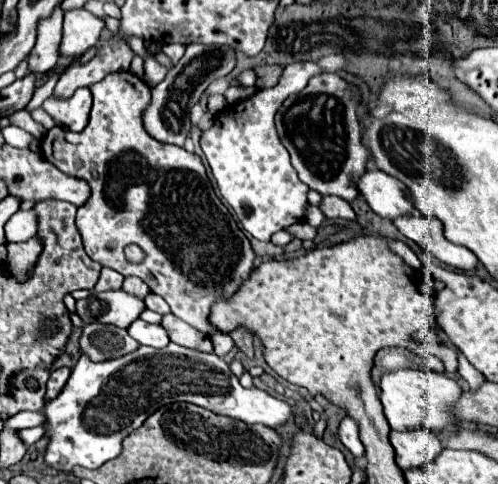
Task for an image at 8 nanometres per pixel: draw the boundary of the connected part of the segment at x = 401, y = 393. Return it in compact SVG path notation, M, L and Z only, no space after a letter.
M406 368L406 370L396 370L390 374L382 376L380 382L382 388L382 406L386 420L392 430L406 432L406 430L418 430L418 428L428 428L436 436L446 432L446 426L456 424L456 402L462 394L462 388L458 386L456 380L448 378L446 374L432 372L432 370L420 370L420 368Z

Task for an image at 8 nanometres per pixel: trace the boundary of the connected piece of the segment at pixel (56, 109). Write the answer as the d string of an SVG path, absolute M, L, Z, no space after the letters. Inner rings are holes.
M86 86L78 88L66 101L51 96L42 104L42 108L54 118L58 126L74 132L80 132L86 126L91 106L92 95Z

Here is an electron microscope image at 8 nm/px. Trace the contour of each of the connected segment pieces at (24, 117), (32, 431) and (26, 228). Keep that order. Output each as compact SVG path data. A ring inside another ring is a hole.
M18 110L18 112L14 112L14 114L8 114L8 120L10 120L10 124L14 124L14 126L18 126L18 128L30 132L30 134L34 134L38 140L40 140L40 138L44 136L44 132L46 132L38 122L32 120L32 116L30 116L28 110Z
M26 428L26 430L18 430L18 436L22 436L22 442L26 446L30 446L36 440L40 440L44 434L42 434L42 428Z
M18 210L16 214L12 214L4 226L6 242L26 242L32 236L36 236L36 218L34 216L36 214L32 210L28 210L28 212Z

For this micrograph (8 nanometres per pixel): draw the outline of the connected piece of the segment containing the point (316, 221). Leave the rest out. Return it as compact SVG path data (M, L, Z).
M308 204L306 206L306 222L312 224L314 228L318 228L322 224L322 220L324 220L324 214L314 204Z

